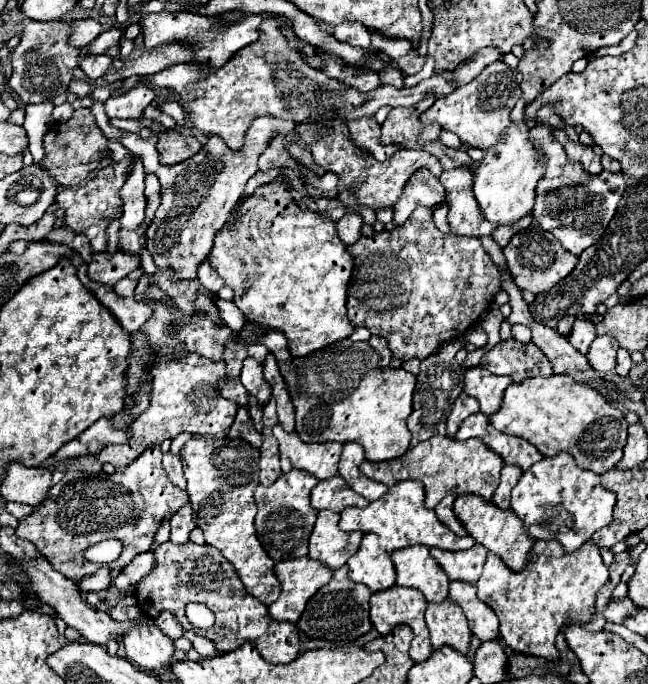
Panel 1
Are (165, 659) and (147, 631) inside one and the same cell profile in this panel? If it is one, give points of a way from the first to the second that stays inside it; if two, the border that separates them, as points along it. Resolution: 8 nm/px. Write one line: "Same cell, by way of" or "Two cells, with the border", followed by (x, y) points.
Same cell, by way of (153, 644)

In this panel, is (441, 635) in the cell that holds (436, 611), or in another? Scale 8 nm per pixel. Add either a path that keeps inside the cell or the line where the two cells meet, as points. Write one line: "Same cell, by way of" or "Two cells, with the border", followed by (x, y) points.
Same cell, by way of (439, 628)

